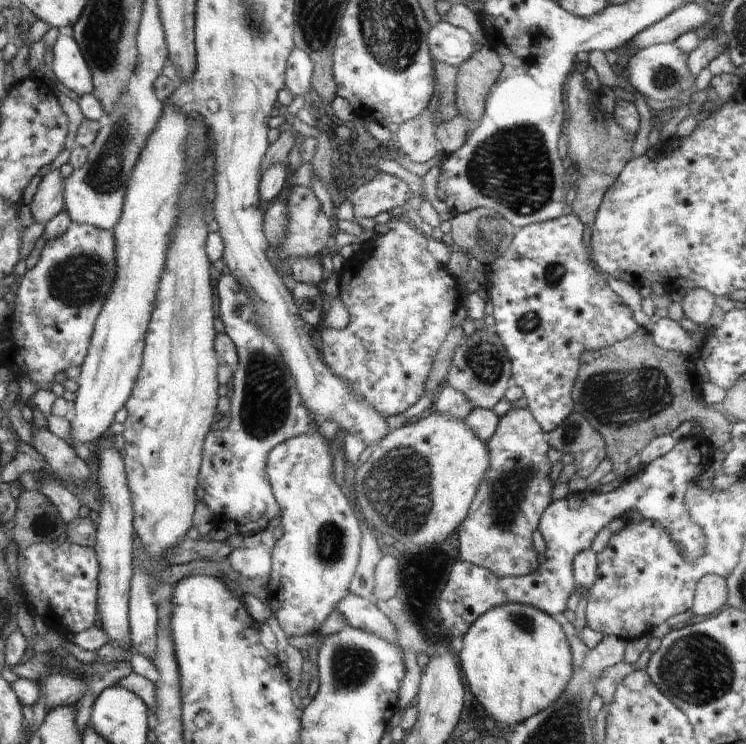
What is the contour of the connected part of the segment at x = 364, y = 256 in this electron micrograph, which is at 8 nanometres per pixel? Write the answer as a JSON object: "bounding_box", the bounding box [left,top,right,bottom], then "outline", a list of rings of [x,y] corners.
{"bounding_box":[316,217,458,419],"outline":[[[392,217],[388,226],[390,230],[386,234],[373,232],[370,236],[367,236],[365,242],[361,245],[361,249],[355,255],[352,255],[344,261],[342,270],[339,272],[339,296],[342,304],[346,306],[348,314],[350,314],[350,322],[342,330],[323,327],[319,327],[316,330],[317,345],[319,352],[322,354],[322,360],[329,367],[332,367],[332,370],[336,374],[343,375],[348,382],[351,382],[352,390],[355,390],[355,393],[361,399],[366,400],[370,406],[375,407],[385,419],[388,416],[402,414],[402,412],[414,406],[420,400],[420,397],[424,395],[427,381],[430,380],[431,373],[434,370],[432,368],[432,362],[435,362],[438,346],[443,346],[444,341],[446,341],[446,334],[452,328],[452,316],[456,312],[454,302],[456,302],[456,296],[458,296],[456,294],[456,286],[450,280],[450,276],[434,262],[434,257],[430,254],[429,250],[426,250],[429,240],[426,240],[418,230],[414,230],[410,224],[406,224],[406,218],[396,219]]]}

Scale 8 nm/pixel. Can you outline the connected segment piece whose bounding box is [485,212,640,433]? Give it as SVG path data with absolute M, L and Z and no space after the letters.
M574 213L552 221L521 228L508 250L487 266L487 300L492 302L495 332L507 348L511 359L512 384L518 386L528 400L527 409L539 419L544 430L558 428L574 412L572 389L578 376L580 355L584 350L607 349L640 330L632 310L610 288L608 274L596 266L592 246L587 246L587 230Z

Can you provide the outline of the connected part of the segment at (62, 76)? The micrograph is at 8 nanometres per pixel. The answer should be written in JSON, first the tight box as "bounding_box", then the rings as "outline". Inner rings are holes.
{"bounding_box":[51,34,96,97],"outline":[[[62,34],[53,47],[55,48],[55,61],[51,67],[57,80],[80,97],[94,93],[96,90],[94,72],[76,37]]]}

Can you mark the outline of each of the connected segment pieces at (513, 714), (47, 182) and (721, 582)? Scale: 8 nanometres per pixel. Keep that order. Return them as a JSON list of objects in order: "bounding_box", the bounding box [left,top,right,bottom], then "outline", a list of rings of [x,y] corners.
[{"bounding_box":[460,604,573,728],"outline":[[[525,604],[501,606],[479,617],[463,636],[460,664],[471,697],[502,728],[523,725],[554,705],[573,676],[562,626],[547,612]]]},{"bounding_box":[30,169,67,227],"outline":[[[60,169],[50,171],[38,186],[30,205],[33,218],[45,227],[67,210],[65,199],[66,181]]]},{"bounding_box":[694,575,728,616],"outline":[[[707,575],[696,585],[694,614],[705,616],[718,612],[727,604],[728,590],[727,579],[718,575]]]}]

